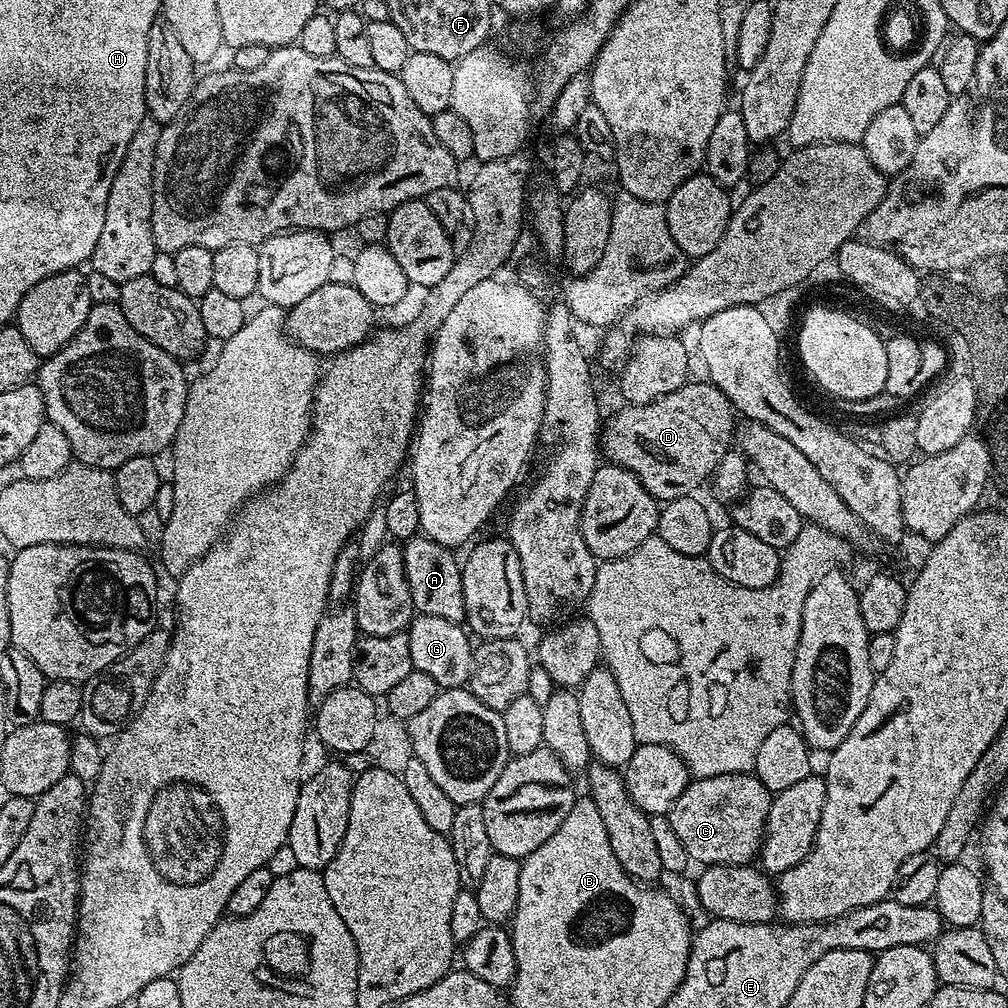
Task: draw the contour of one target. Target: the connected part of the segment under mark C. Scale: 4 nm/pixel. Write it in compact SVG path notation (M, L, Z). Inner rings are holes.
M752 772L696 778L678 794L667 817L692 862L751 865L760 855L773 795Z

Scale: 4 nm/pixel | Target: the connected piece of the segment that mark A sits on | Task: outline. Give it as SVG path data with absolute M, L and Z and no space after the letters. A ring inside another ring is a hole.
M417 534L403 541L406 582L410 586L413 609L421 616L446 618L446 622L464 624L466 621L466 598L462 598L462 564L451 548L434 542L428 536Z

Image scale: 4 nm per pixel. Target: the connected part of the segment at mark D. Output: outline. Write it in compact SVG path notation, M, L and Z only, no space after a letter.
M711 382L683 384L678 390L666 394L649 404L628 404L616 412L603 425L599 433L599 451L603 459L630 470L640 479L642 486L657 502L693 495L696 487L713 475L734 444L734 409L732 403Z

